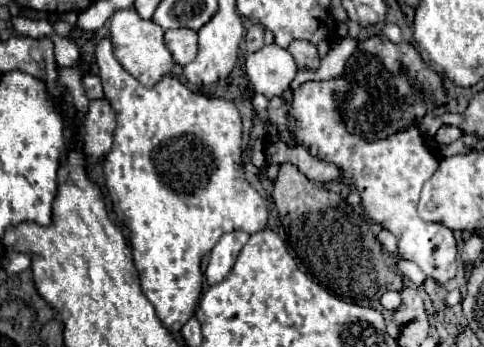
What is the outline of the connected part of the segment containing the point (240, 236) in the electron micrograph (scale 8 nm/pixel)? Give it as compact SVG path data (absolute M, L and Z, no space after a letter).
M232 231L232 233L226 233L220 237L220 241L214 245L214 249L210 253L210 263L206 269L208 283L218 283L228 275L230 267L234 265L236 255L248 243L248 239L250 239L250 235L244 231Z

